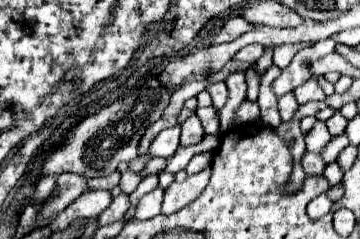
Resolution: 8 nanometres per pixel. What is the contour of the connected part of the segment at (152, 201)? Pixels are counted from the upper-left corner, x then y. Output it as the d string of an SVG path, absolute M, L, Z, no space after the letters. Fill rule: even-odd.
M156 188L156 190L148 192L146 196L142 196L138 206L136 206L136 216L134 218L150 220L150 218L158 216L160 214L160 206L162 206L162 196L164 196L162 188Z

